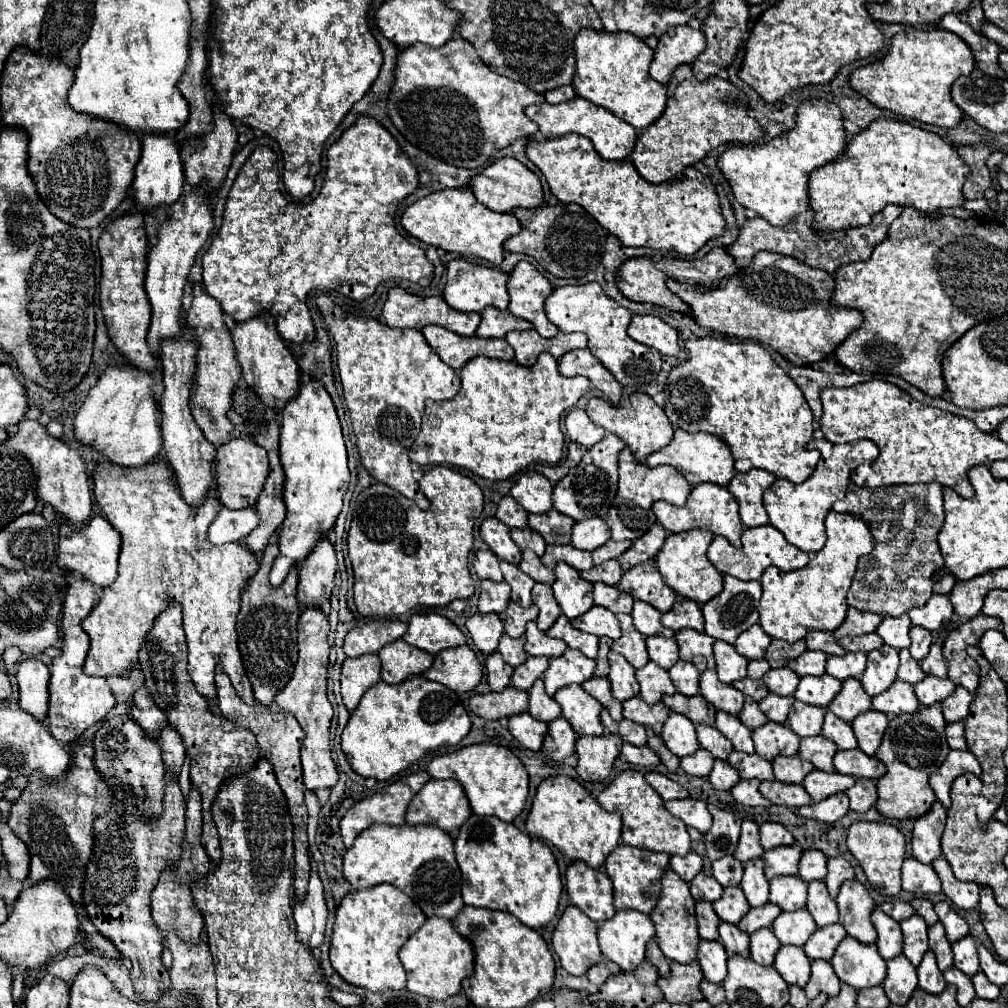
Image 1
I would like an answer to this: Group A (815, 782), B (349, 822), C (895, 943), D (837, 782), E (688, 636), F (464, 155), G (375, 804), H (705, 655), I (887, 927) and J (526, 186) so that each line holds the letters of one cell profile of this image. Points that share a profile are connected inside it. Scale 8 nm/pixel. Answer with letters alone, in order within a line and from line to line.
A D
B G
C I
E H
F
J

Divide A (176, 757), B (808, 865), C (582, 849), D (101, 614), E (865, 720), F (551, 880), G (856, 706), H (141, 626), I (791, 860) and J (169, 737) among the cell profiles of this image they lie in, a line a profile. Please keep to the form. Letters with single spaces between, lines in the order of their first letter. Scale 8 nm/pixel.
A J
B
C
D H
E
F
G
I

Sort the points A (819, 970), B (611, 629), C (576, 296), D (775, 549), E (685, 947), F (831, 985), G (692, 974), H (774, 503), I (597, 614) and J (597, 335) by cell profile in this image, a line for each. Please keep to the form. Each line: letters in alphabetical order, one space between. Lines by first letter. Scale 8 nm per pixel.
A F
B I
C J
D
E
G
H

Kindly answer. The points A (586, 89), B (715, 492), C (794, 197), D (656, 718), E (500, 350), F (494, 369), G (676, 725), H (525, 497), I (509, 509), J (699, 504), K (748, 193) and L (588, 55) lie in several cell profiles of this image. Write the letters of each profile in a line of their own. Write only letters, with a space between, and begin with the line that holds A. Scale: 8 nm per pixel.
A L
B J
C K
D
E
F
G
H
I

